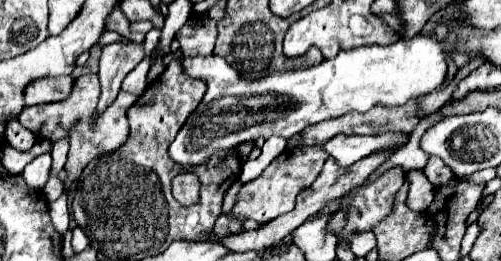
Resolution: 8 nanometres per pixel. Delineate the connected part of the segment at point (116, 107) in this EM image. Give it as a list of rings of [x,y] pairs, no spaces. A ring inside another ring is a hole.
[[[84,74],[78,78],[74,84],[72,94],[56,104],[38,104],[38,106],[26,106],[24,112],[18,116],[20,124],[24,124],[28,130],[36,130],[38,136],[48,138],[50,142],[58,142],[60,138],[70,134],[70,149],[68,152],[68,162],[64,170],[68,172],[65,187],[69,187],[73,181],[80,177],[80,172],[86,168],[90,160],[94,160],[100,154],[114,152],[116,148],[124,146],[128,140],[128,118],[126,110],[138,100],[138,96],[130,92],[120,92],[120,96],[107,108],[105,112],[96,116],[96,107],[100,98],[100,82],[96,74]]]

